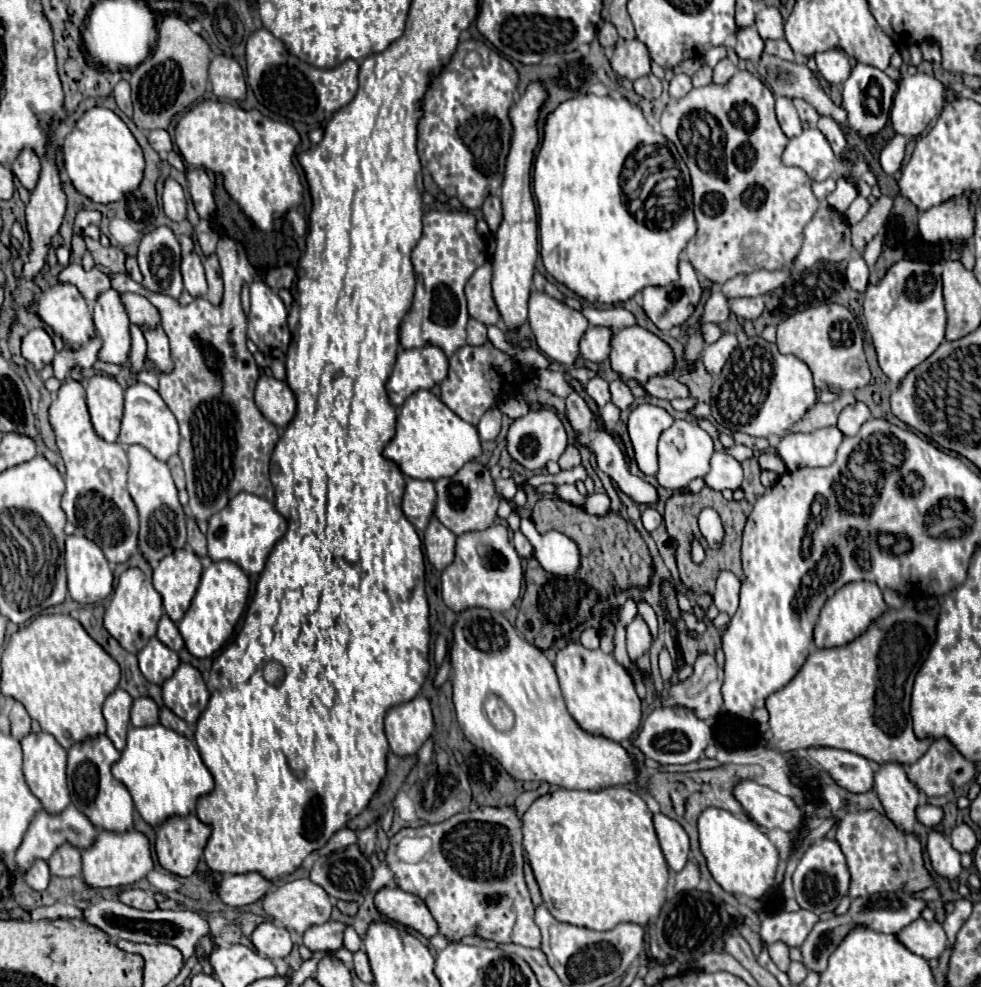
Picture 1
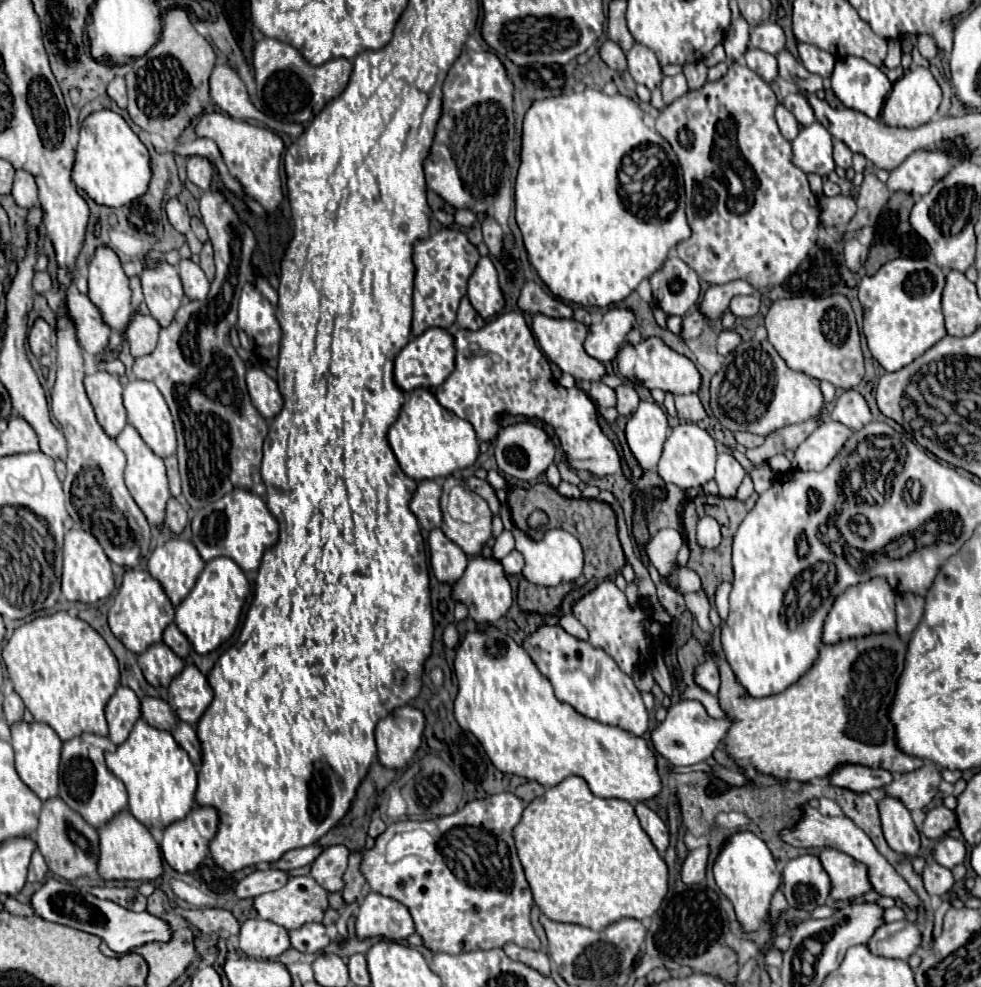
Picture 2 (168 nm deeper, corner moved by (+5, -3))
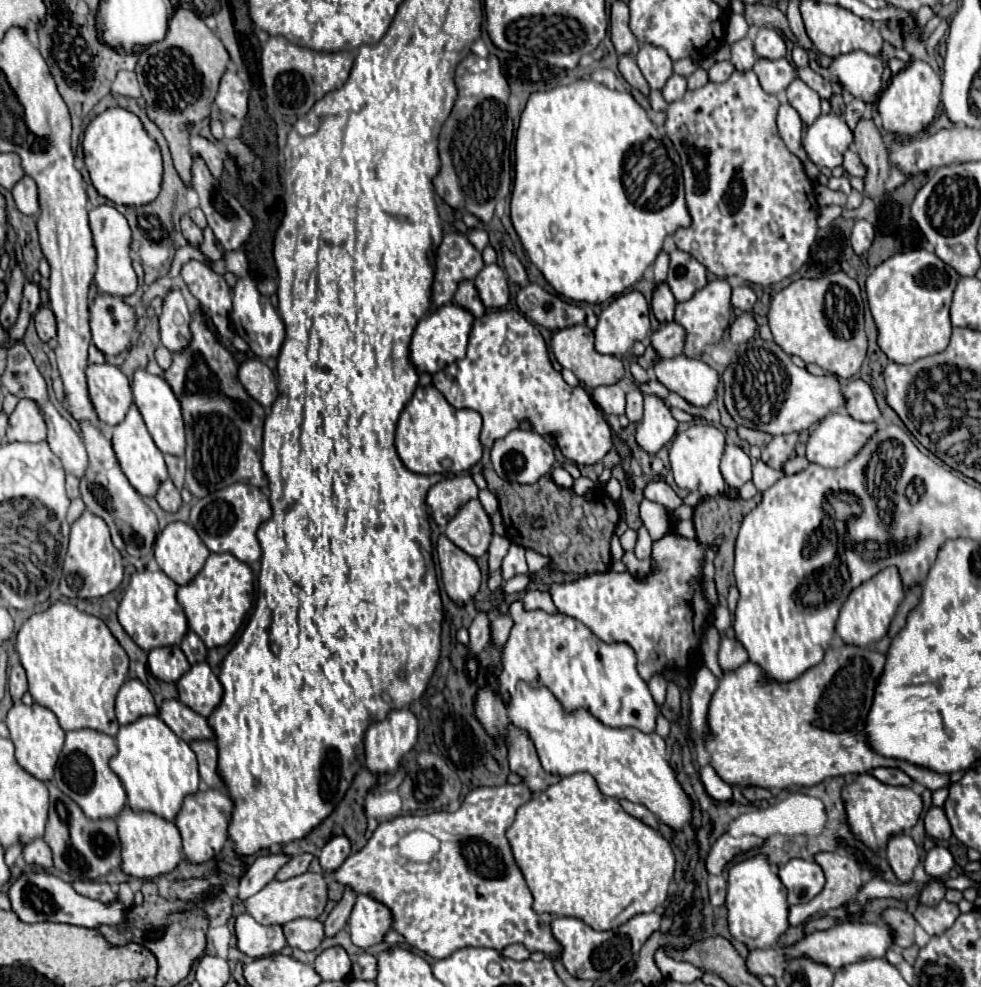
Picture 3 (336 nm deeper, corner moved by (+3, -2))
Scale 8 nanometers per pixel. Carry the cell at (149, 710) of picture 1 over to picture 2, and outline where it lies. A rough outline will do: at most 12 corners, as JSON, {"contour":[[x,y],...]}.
{"contour":[[157,697],[141,701],[151,727],[173,731],[179,723],[171,705]]}

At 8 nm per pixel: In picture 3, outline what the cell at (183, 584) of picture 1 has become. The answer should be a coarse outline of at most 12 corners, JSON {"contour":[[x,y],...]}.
{"contour":[[171,522],[155,560],[177,586],[209,554],[193,526]]}

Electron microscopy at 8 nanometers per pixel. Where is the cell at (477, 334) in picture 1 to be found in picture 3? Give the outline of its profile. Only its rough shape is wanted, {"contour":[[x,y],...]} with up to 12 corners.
{"contour":[[473,282],[459,284],[453,302],[461,302],[475,318],[485,314]]}

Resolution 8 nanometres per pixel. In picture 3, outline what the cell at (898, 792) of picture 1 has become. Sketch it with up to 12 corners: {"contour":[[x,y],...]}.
{"contour":[[893,834],[887,858],[899,880],[909,882],[919,848],[907,834]]}

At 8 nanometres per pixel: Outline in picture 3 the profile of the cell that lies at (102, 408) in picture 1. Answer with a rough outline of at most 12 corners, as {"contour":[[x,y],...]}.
{"contour":[[89,364],[99,420],[117,426],[133,404],[127,376]]}

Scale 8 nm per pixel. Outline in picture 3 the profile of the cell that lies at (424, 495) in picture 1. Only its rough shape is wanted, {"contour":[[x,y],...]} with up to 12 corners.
{"contour":[[471,474],[429,488],[427,506],[439,528],[457,508],[477,498]]}

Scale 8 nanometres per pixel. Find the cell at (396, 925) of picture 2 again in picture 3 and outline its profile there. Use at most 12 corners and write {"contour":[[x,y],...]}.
{"contour":[[359,894],[349,916],[355,946],[369,948],[393,928],[391,910]]}

